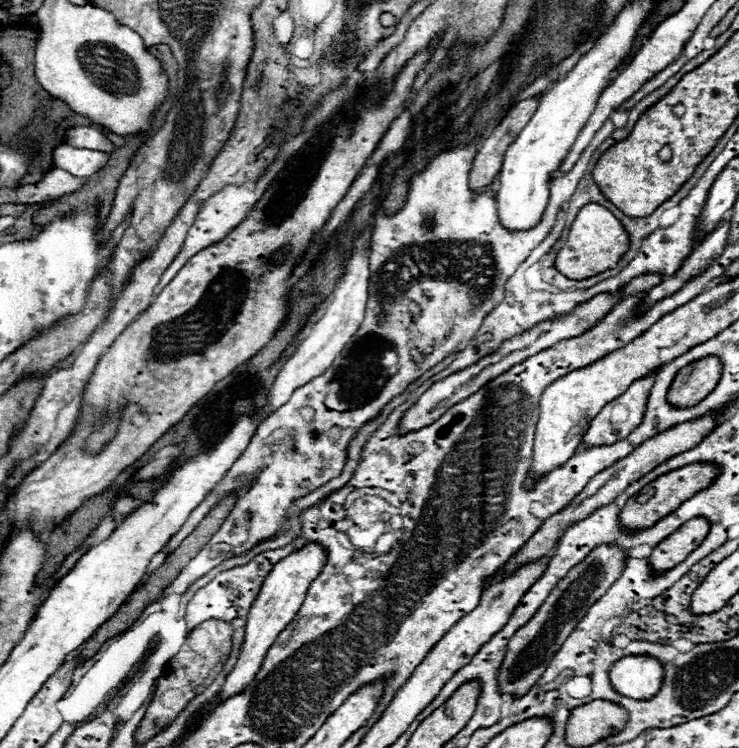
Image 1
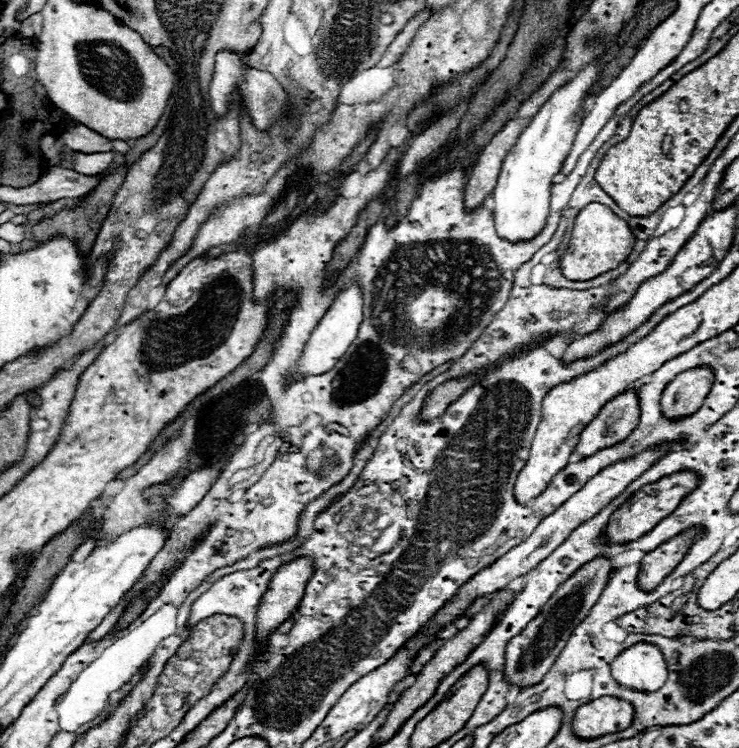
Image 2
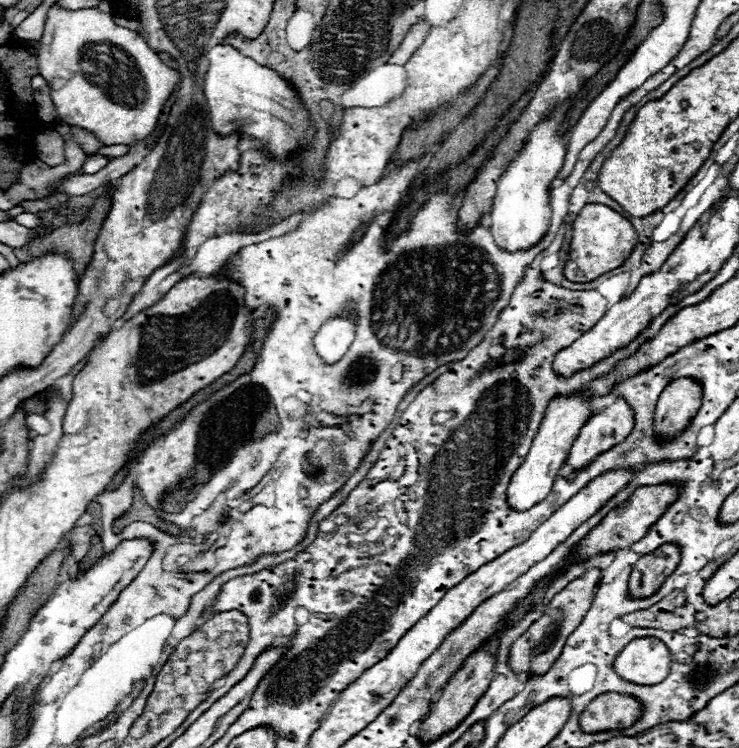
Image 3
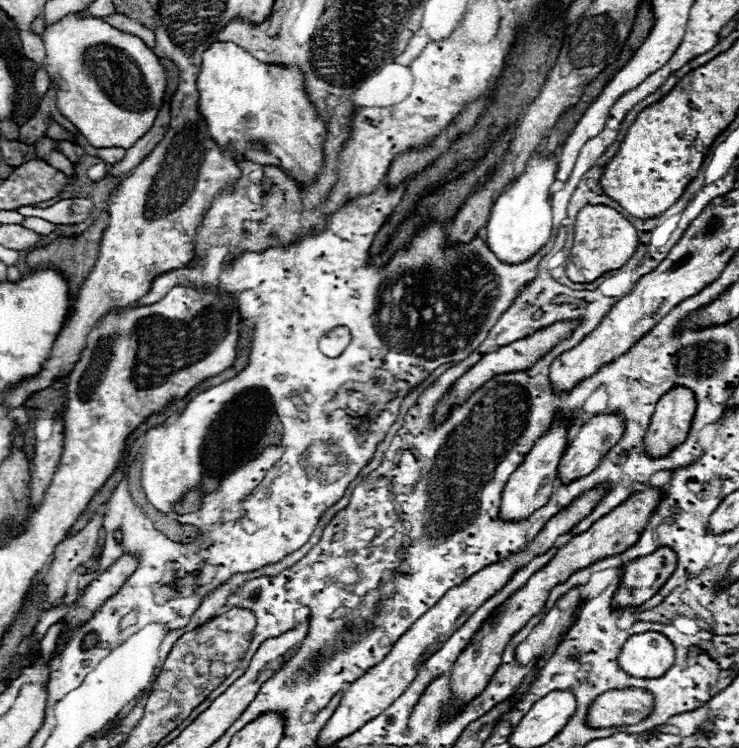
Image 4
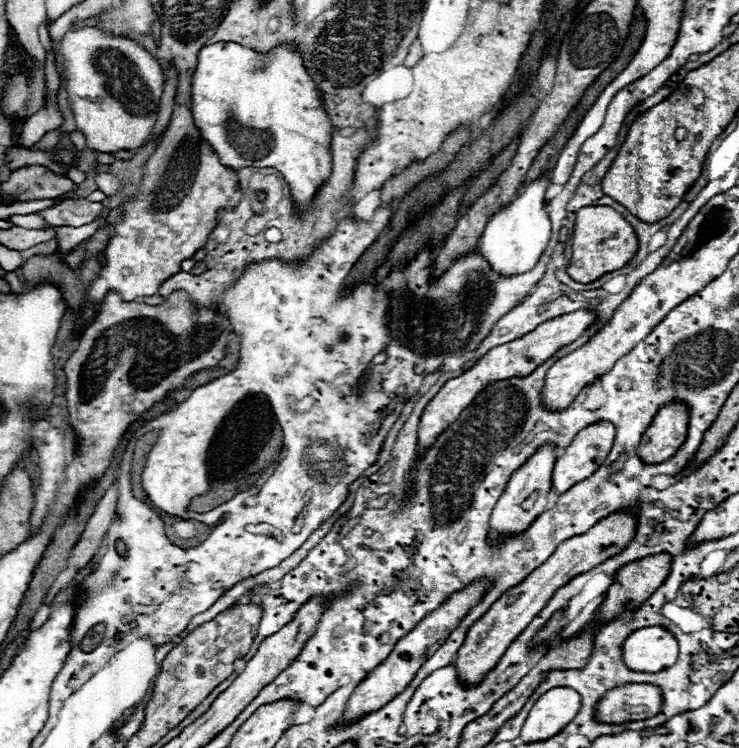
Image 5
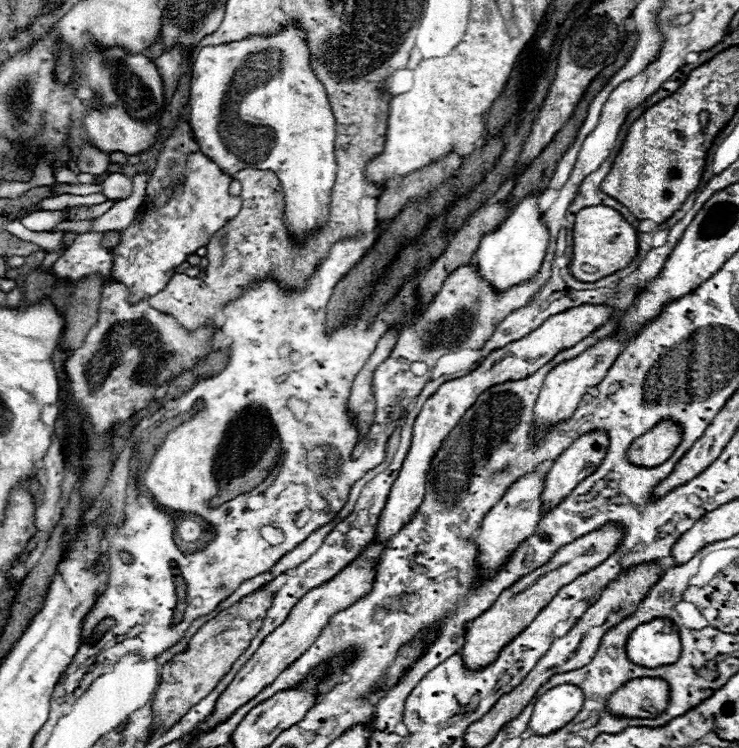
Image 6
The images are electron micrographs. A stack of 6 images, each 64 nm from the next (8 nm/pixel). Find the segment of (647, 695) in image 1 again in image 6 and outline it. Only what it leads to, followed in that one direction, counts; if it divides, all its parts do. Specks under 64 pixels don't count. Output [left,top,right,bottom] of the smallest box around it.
[626,620,680,668]

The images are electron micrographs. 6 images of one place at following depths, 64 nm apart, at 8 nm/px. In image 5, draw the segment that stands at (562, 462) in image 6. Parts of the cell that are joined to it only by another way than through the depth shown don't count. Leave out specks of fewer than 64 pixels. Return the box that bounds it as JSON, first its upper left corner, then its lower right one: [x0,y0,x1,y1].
[552,420,616,494]

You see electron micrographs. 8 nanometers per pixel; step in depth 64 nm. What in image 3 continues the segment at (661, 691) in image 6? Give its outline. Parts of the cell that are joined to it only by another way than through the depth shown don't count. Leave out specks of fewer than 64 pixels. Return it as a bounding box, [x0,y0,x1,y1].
[580,692,642,732]

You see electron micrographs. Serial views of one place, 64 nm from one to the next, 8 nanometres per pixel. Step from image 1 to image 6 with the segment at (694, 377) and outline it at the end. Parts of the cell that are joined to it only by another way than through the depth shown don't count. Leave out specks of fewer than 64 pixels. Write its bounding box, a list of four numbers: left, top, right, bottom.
[628,420,682,468]

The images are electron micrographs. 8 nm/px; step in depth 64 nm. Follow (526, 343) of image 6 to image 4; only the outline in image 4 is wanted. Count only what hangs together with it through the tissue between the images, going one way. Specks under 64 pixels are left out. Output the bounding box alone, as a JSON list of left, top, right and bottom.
[436,322,574,414]

